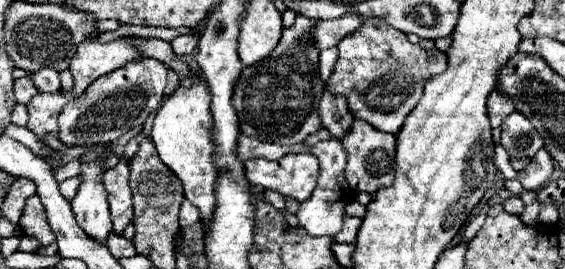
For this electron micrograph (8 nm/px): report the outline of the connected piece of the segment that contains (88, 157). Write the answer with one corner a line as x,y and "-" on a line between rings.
104,144
104,146
92,146
90,150
86,150
78,158
80,168
82,168
82,172
80,172
82,184
78,188
78,194
70,202
80,228
86,234
90,234
90,236
94,236
96,240
102,240
102,242
106,242
106,236
112,232
112,220
110,220
110,210
108,210
108,192
104,190
104,182
102,182
102,176
106,172
106,162
108,162
110,154
112,154
112,148
108,144

